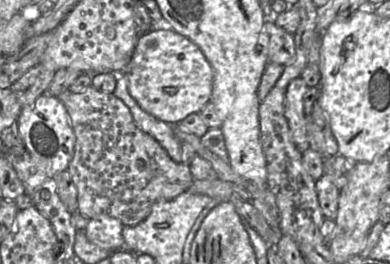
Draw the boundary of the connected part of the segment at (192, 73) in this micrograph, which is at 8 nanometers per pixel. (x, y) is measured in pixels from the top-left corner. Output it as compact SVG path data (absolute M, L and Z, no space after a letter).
M172 29L151 30L141 34L130 63L124 70L130 95L147 113L170 125L177 125L188 115L199 113L211 100L214 73L201 49Z

